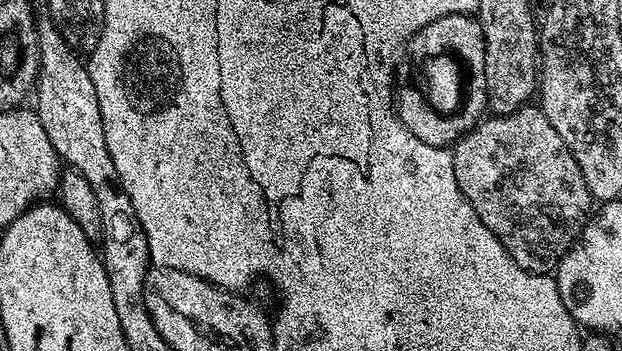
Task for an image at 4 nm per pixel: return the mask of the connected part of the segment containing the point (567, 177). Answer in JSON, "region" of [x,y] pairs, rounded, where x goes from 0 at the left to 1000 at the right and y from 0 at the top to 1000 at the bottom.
{"region":[[[857,293],[825,322],[786,328],[727,416],[738,544],[809,704],[855,778],[887,781],[949,615],[947,536],[924,442]]]}

